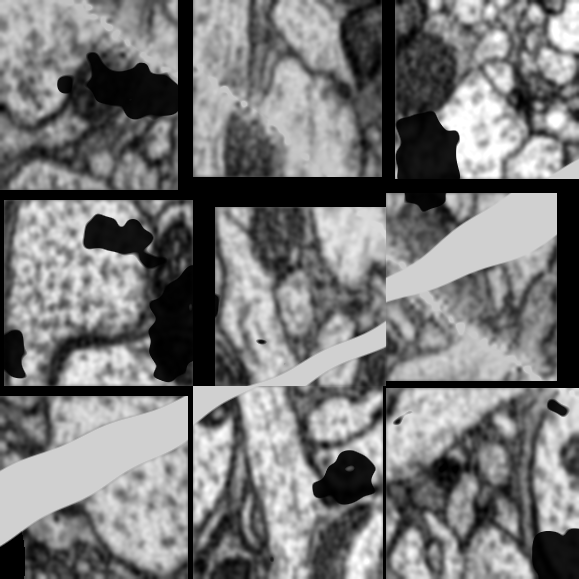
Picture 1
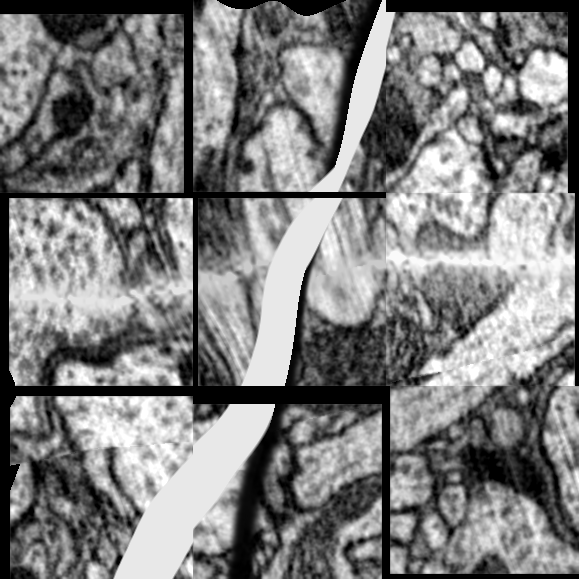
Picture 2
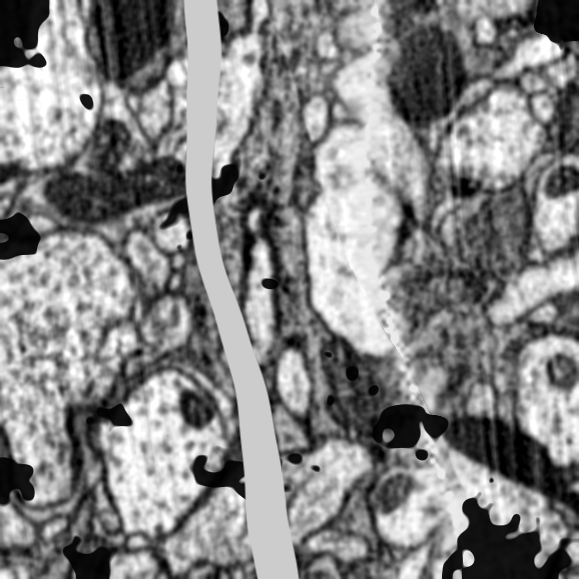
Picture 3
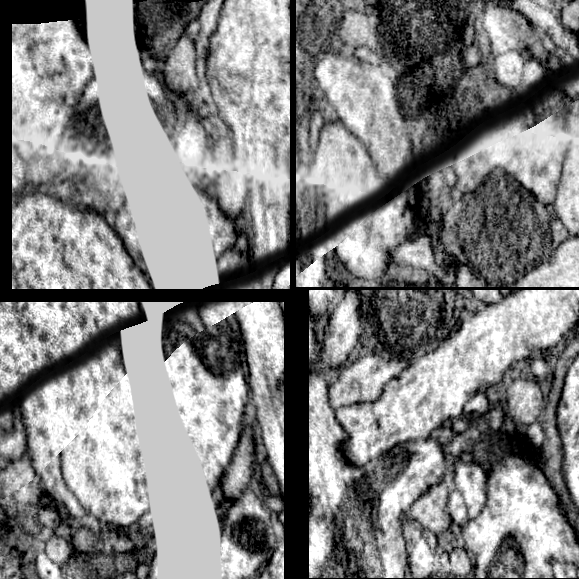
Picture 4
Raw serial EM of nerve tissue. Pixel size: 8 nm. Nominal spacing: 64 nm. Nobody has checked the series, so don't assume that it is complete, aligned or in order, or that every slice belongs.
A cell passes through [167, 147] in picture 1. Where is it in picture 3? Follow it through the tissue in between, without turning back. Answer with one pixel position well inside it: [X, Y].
[172, 232]

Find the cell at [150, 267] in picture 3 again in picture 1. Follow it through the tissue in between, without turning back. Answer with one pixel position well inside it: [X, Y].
[135, 182]

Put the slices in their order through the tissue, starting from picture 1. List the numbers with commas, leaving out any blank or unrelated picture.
1, 4, 2, 3

